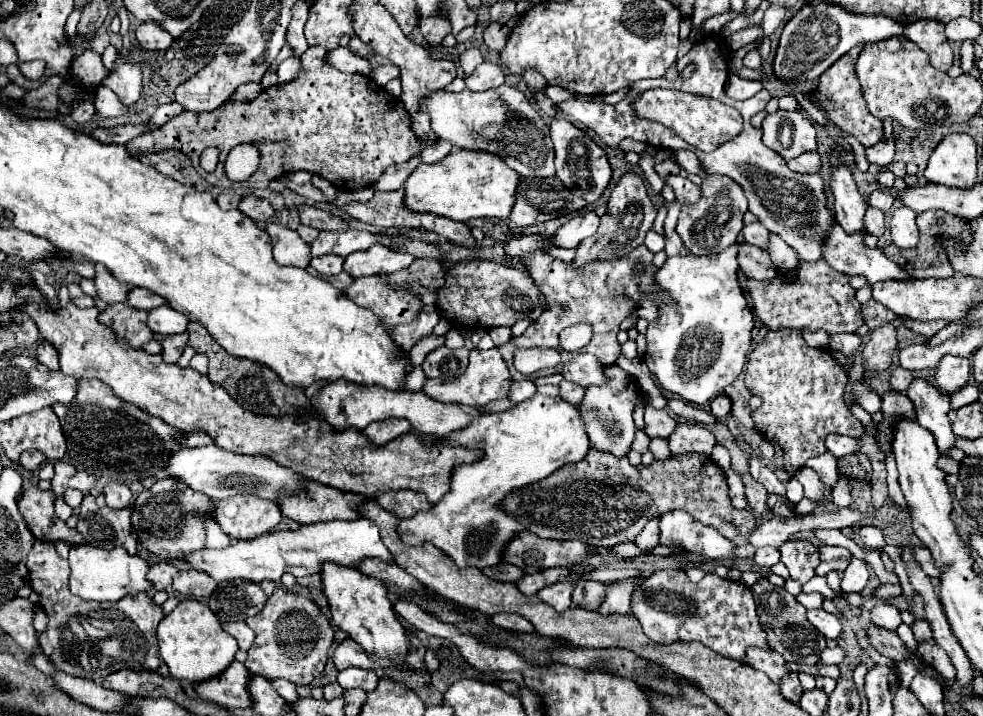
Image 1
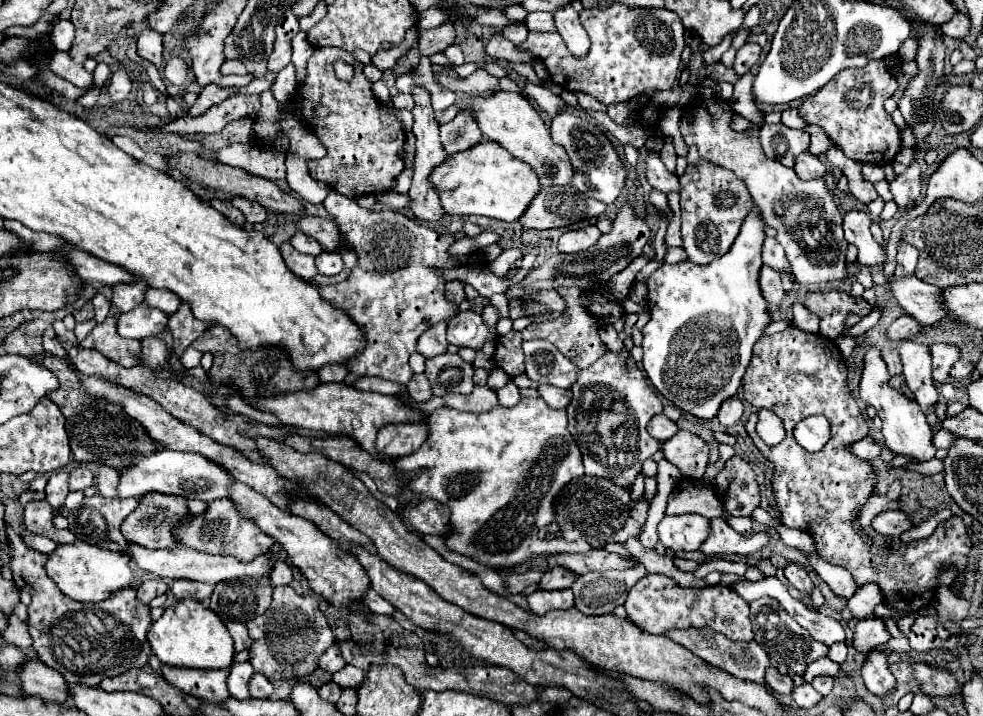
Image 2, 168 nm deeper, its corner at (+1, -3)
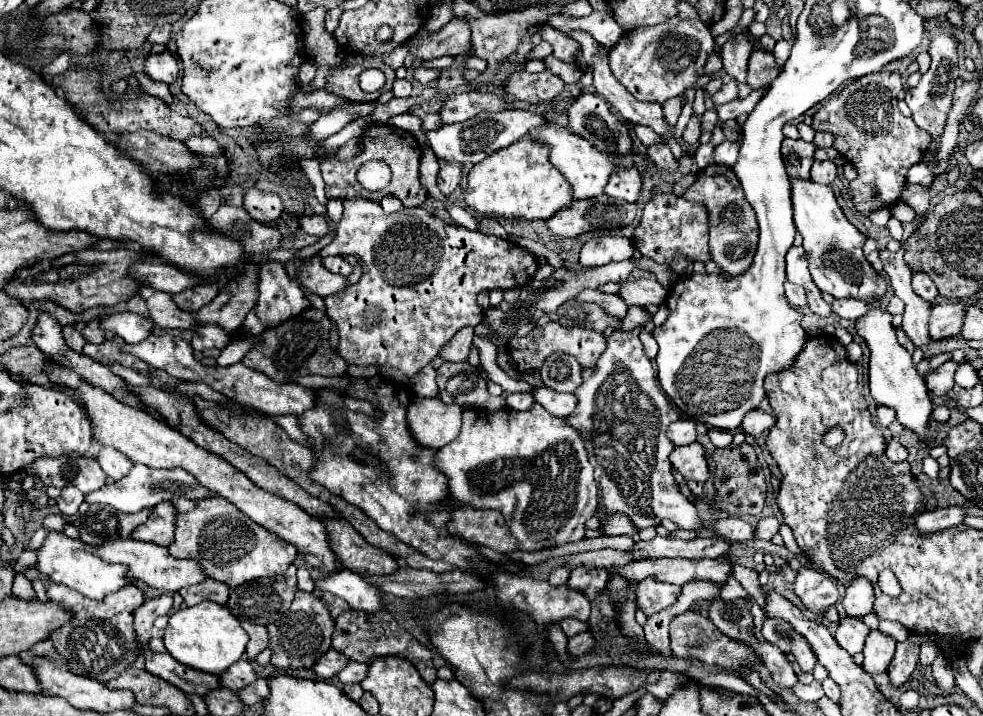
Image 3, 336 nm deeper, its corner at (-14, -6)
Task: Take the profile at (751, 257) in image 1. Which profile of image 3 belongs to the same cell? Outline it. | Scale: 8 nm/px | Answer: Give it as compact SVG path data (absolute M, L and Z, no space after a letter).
M786 281L786 297L788 297L788 303L792 305L792 307L804 307L806 303L808 303L808 299L806 299L806 291L804 289L800 289L798 285L792 285L792 283L788 283Z

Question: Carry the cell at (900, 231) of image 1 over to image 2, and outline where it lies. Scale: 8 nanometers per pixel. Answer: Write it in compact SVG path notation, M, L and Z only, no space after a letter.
M899 242L899 252L897 252L897 268L895 274L897 276L905 276L905 274L913 274L915 266L917 266L917 248L909 246L907 242Z

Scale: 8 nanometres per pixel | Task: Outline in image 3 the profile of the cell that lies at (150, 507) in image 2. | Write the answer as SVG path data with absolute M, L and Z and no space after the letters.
M170 501L158 503L152 509L148 521L132 533L132 539L150 541L150 543L168 547L174 541L174 517L176 517L176 509Z

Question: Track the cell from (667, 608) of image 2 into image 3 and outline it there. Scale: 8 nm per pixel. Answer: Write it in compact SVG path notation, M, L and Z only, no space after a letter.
M646 577L636 585L636 603L646 615L654 615L666 607L670 607L680 595L680 587L672 583L656 581L654 577Z

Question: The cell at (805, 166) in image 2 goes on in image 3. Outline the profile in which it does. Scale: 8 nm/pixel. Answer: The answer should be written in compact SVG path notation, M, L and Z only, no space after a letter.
M814 161L812 163L812 181L828 185L836 179L836 165L832 161Z

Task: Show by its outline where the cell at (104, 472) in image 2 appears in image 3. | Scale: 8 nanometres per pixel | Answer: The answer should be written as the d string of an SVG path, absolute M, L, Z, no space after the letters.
M110 447L100 449L100 453L98 453L96 459L98 459L102 471L104 471L112 481L120 481L120 479L132 469L132 463L128 461L128 457L124 457L120 451L110 449Z

